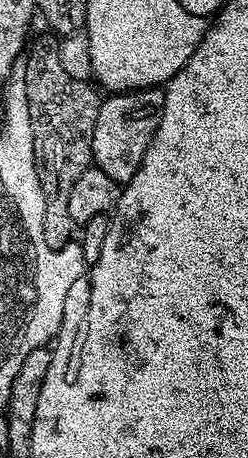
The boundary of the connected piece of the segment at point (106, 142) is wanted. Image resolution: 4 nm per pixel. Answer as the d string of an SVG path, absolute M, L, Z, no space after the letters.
M159 86L108 95L99 105L97 122L93 126L91 158L94 167L105 170L105 174L120 186L127 184L133 174L137 174L137 166L141 166L145 150L149 150L149 142L161 122L164 106L165 91Z

